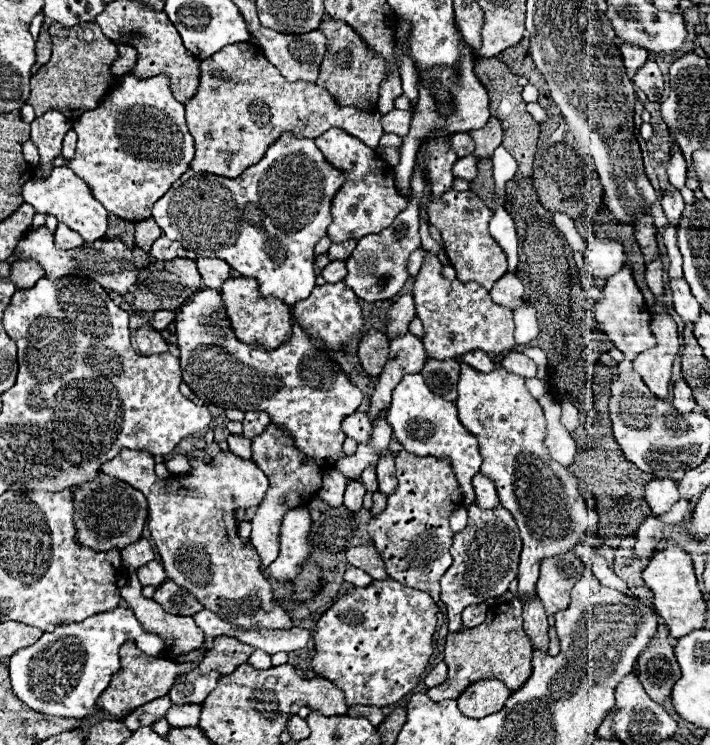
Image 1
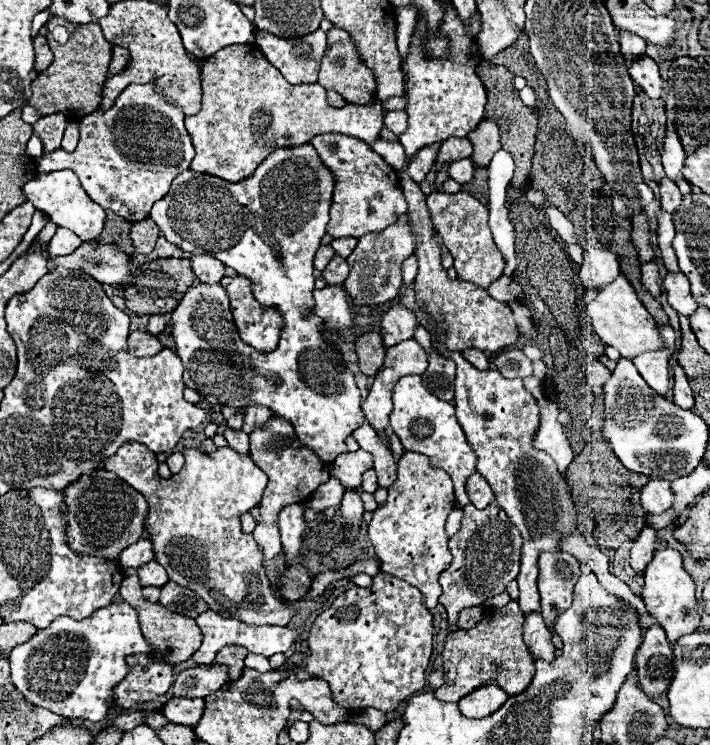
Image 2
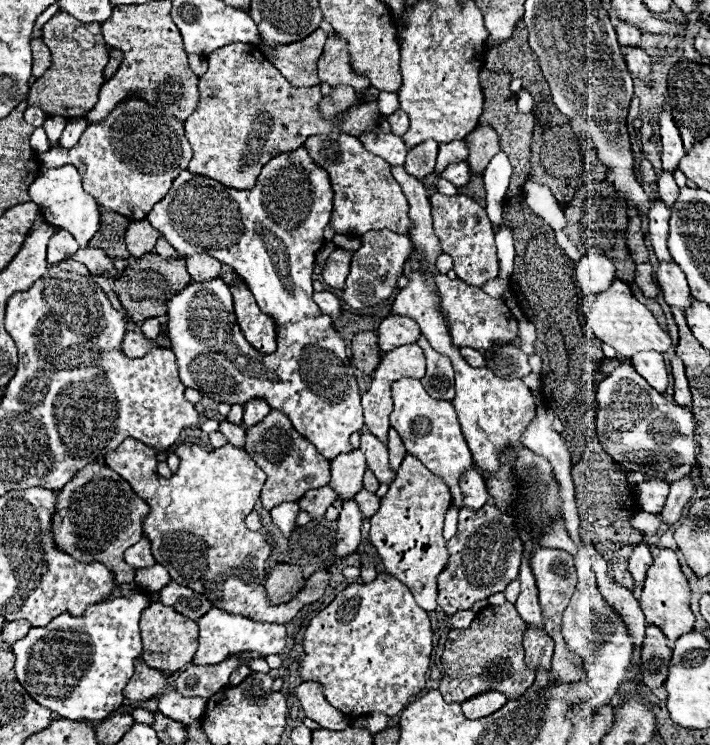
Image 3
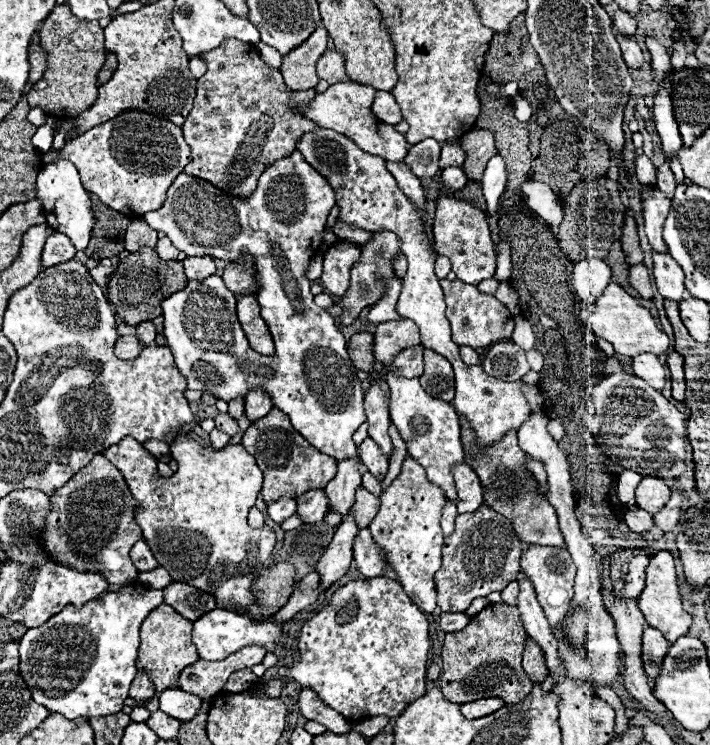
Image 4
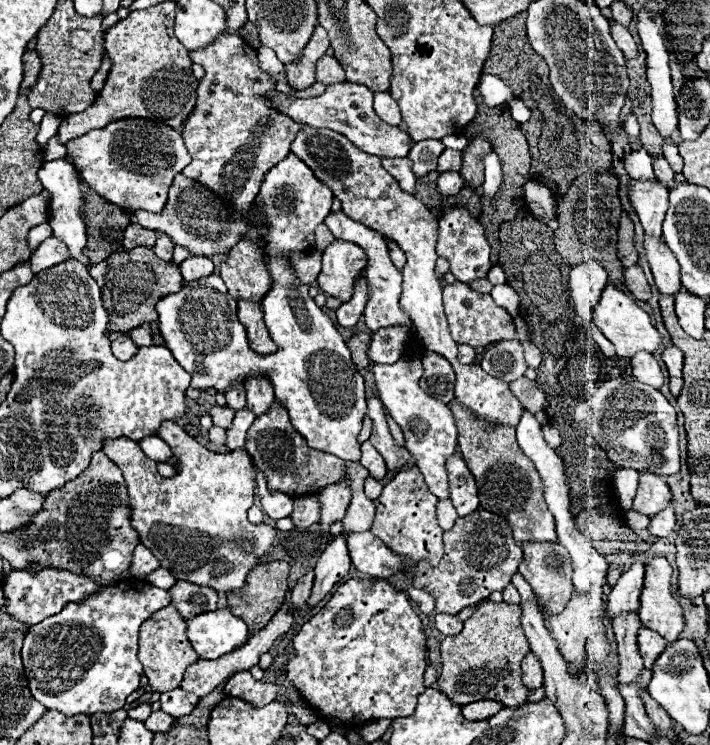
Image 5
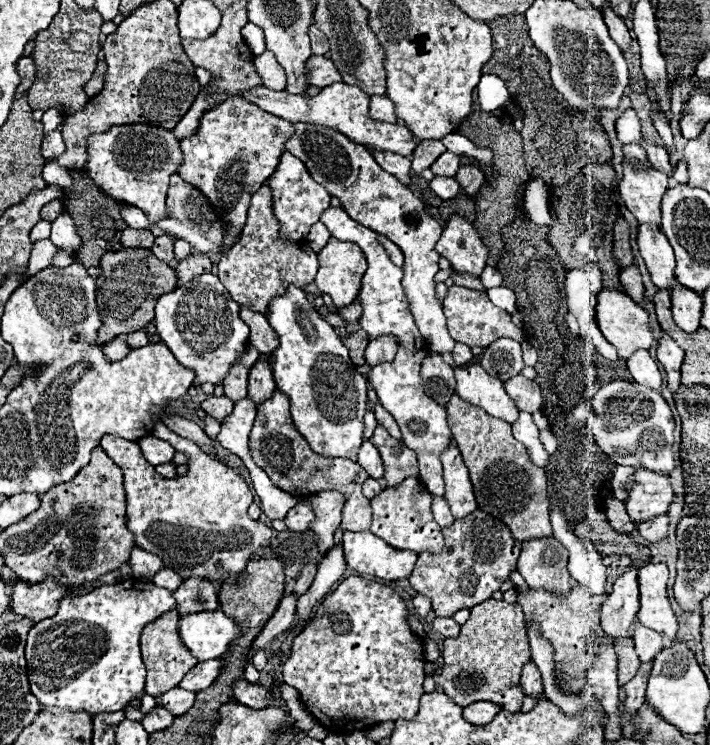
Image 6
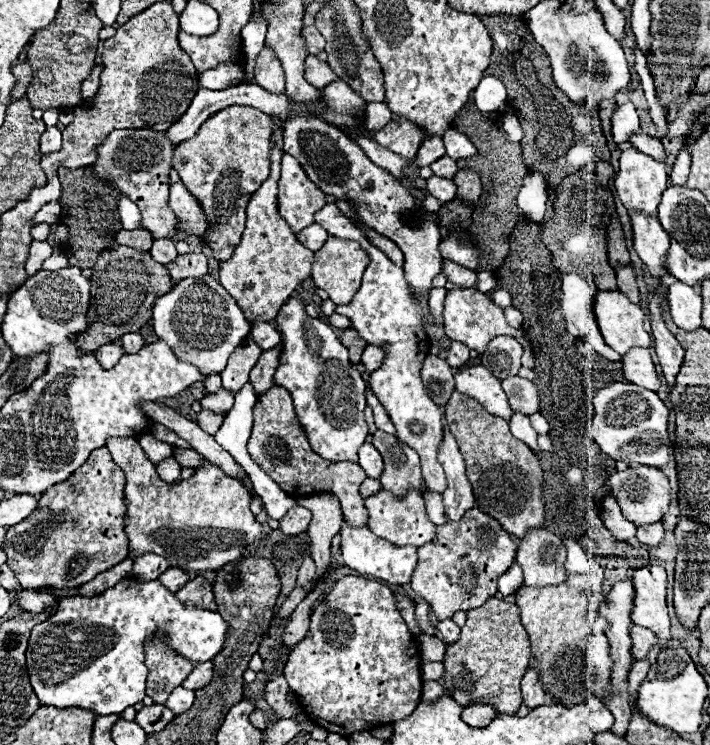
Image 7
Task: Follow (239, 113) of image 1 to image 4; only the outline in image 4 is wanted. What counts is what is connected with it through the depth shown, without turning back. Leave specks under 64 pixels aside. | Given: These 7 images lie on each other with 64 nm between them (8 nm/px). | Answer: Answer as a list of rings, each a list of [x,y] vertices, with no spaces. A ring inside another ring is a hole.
[[[224,40],[222,46],[206,52],[206,54],[200,54],[200,58],[206,60],[208,72],[202,78],[198,78],[194,108],[182,126],[184,138],[192,150],[192,162],[184,168],[184,172],[190,176],[208,180],[208,182],[216,184],[218,188],[224,188],[226,192],[246,198],[254,192],[260,174],[274,160],[294,152],[296,142],[306,132],[320,130],[320,126],[314,124],[314,120],[306,118],[298,110],[298,106],[310,104],[310,100],[314,100],[316,90],[314,88],[300,90],[300,92],[288,90],[280,70],[274,70],[268,64],[264,64],[262,58],[258,56],[254,44],[244,44],[240,40]]]

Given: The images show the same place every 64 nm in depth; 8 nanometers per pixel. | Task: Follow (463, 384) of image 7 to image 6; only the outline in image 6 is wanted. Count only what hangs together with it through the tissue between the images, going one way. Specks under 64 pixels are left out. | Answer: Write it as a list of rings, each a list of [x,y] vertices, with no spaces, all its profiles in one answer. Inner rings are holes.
[[[480,364],[454,366],[454,375],[455,393],[462,400],[482,408],[484,412],[488,412],[494,418],[514,424],[520,410],[516,408],[514,400],[506,394],[502,380],[490,376]]]

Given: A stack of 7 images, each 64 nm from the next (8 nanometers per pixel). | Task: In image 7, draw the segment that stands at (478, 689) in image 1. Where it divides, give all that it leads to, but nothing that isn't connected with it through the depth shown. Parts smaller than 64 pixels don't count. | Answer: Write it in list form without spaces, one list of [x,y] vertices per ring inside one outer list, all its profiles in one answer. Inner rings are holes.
[[[472,704],[466,706],[462,712],[462,720],[474,728],[486,728],[496,716],[496,710],[490,704]]]

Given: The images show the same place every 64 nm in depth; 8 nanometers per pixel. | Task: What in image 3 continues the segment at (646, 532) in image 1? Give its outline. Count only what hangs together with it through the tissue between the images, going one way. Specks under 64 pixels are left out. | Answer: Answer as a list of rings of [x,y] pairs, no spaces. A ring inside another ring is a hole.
[[[646,538],[640,544],[634,546],[628,562],[630,562],[628,570],[630,570],[630,574],[634,578],[634,584],[636,584],[634,594],[640,594],[642,584],[644,584],[644,576],[646,576],[646,568],[652,564],[652,546],[646,542]]]

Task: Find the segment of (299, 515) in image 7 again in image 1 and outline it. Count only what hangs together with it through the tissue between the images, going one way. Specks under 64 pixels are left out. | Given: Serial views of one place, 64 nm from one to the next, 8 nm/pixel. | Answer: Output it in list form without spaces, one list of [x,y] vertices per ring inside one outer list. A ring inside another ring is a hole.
[[[338,470],[326,472],[324,480],[322,480],[322,488],[318,490],[316,498],[322,498],[330,506],[342,506],[344,492],[346,492],[346,482],[348,480],[342,478],[342,472],[338,472]]]

